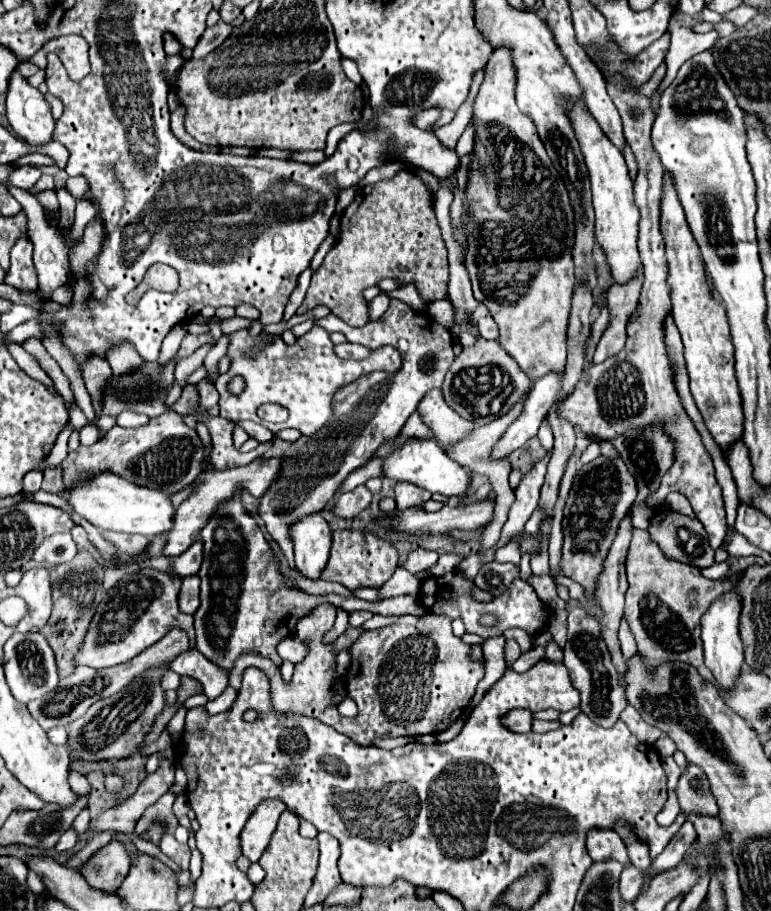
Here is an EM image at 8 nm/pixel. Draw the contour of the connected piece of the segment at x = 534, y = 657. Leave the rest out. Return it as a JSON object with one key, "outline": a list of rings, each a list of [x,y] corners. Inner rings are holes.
{"outline":[[[540,640],[536,642],[536,646],[532,646],[528,652],[522,652],[520,658],[512,664],[512,670],[518,673],[525,673],[530,666],[534,666],[540,658],[544,656],[544,644],[540,644]]]}

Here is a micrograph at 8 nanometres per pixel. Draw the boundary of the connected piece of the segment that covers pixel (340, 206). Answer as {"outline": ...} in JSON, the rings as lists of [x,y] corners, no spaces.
{"outline":[[[348,188],[348,190],[344,190],[344,192],[340,192],[340,196],[338,196],[338,202],[336,202],[336,213],[343,214],[344,208],[350,204],[354,200],[356,196],[356,192],[354,192],[354,188]]]}

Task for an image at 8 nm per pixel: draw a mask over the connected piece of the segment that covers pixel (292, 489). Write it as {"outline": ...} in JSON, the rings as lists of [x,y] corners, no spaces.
{"outline":[[[396,298],[390,300],[390,308],[378,320],[362,328],[348,326],[344,320],[332,314],[322,320],[316,320],[316,324],[320,324],[328,332],[342,332],[348,338],[348,342],[364,344],[370,350],[376,350],[384,344],[398,348],[398,352],[402,354],[402,370],[386,378],[378,378],[384,374],[364,376],[336,394],[334,418],[328,422],[330,426],[326,426],[330,428],[330,448],[328,448],[328,438],[324,446],[324,442],[320,442],[320,438],[316,440],[316,436],[314,438],[300,436],[300,440],[294,442],[294,446],[284,454],[278,480],[262,496],[258,512],[264,518],[272,538],[284,550],[290,566],[294,564],[292,562],[294,552],[288,536],[288,526],[296,522],[300,516],[320,512],[326,506],[326,502],[334,498],[338,484],[352,470],[366,464],[382,442],[394,438],[402,430],[404,422],[416,410],[420,400],[432,388],[442,388],[448,366],[452,366],[456,358],[452,350],[452,334],[432,316],[416,312],[408,304]]]}

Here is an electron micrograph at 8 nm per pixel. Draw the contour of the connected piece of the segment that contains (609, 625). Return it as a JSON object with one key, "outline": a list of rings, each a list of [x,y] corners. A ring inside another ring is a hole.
{"outline":[[[628,512],[626,518],[620,522],[620,528],[618,528],[618,536],[614,540],[614,544],[610,546],[610,552],[608,552],[608,558],[604,560],[604,572],[600,574],[598,578],[598,588],[596,588],[596,596],[600,600],[600,608],[602,608],[602,616],[598,618],[600,620],[600,626],[602,626],[602,636],[604,636],[604,642],[608,644],[608,650],[612,654],[612,662],[616,666],[616,670],[620,672],[620,676],[626,672],[626,660],[620,652],[620,644],[618,644],[618,626],[620,626],[620,618],[624,614],[624,592],[628,588],[628,582],[626,582],[626,554],[628,554],[628,546],[630,546],[630,540],[632,540],[632,514]]]}

